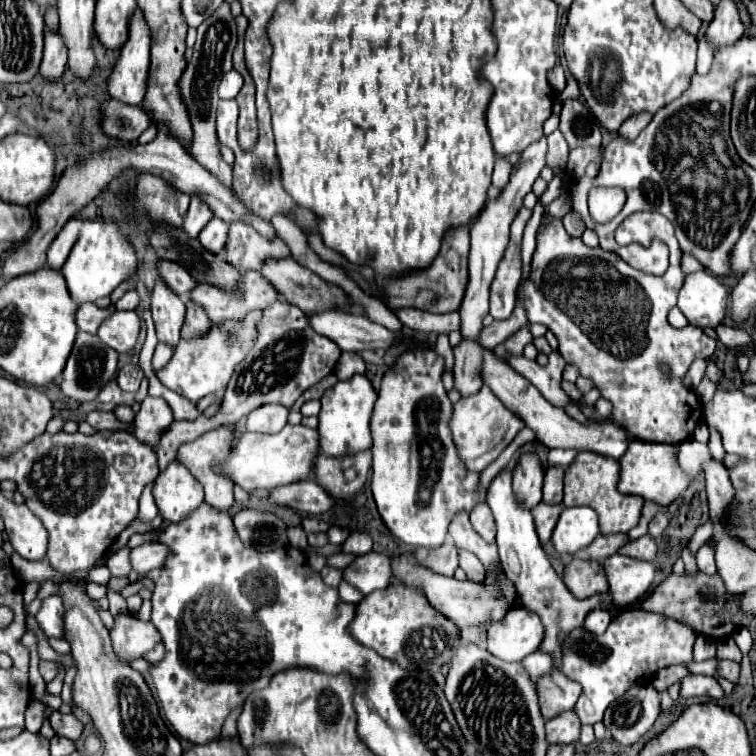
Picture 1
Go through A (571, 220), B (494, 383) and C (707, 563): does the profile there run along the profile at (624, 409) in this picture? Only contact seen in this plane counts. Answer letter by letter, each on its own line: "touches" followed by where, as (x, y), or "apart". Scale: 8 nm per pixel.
A: touches (568, 231)
B: touches (622, 428)
C: apart

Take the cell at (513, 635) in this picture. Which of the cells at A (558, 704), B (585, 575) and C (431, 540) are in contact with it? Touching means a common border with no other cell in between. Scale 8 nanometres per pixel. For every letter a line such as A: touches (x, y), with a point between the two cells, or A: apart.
A: touches (529, 654)
B: apart
C: apart

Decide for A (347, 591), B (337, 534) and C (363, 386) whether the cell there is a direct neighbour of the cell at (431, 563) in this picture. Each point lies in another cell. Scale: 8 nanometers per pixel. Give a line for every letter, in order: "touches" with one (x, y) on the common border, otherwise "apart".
A: apart
B: apart
C: apart

